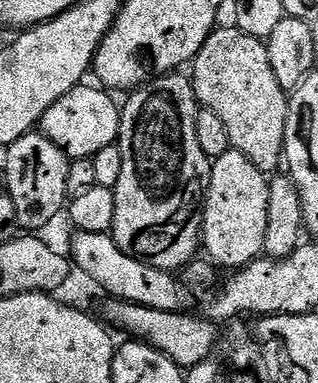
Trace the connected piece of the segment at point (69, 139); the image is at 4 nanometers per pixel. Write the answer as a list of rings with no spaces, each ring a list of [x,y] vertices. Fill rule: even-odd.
[[[82,85],[71,89],[71,93],[59,97],[59,101],[55,101],[55,105],[51,105],[51,109],[47,109],[41,118],[40,134],[59,145],[59,149],[63,149],[70,160],[92,159],[99,153],[99,149],[107,149],[118,142],[121,133],[121,107],[112,99],[114,96],[108,90],[97,87]]]

